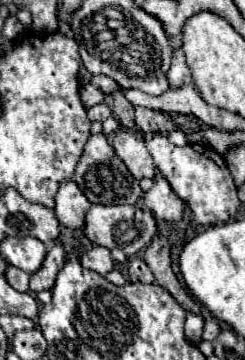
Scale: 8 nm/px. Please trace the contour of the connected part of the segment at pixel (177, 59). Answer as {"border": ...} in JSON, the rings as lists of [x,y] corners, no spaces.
{"border":[[[180,49],[174,51],[172,65],[170,65],[170,71],[168,71],[168,79],[170,79],[172,87],[182,87],[184,83],[190,83],[190,69],[188,69],[186,59],[184,59]]]}

